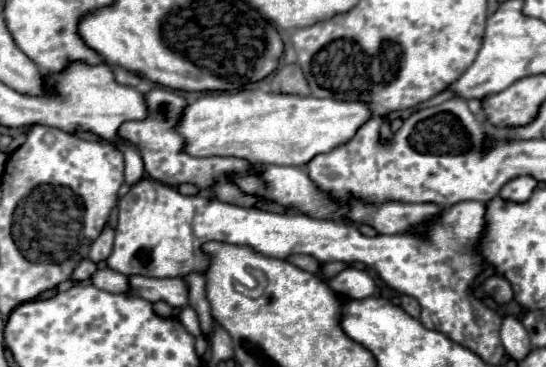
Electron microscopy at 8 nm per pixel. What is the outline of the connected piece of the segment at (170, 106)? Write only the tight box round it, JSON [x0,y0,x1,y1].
[120,89,256,207]

